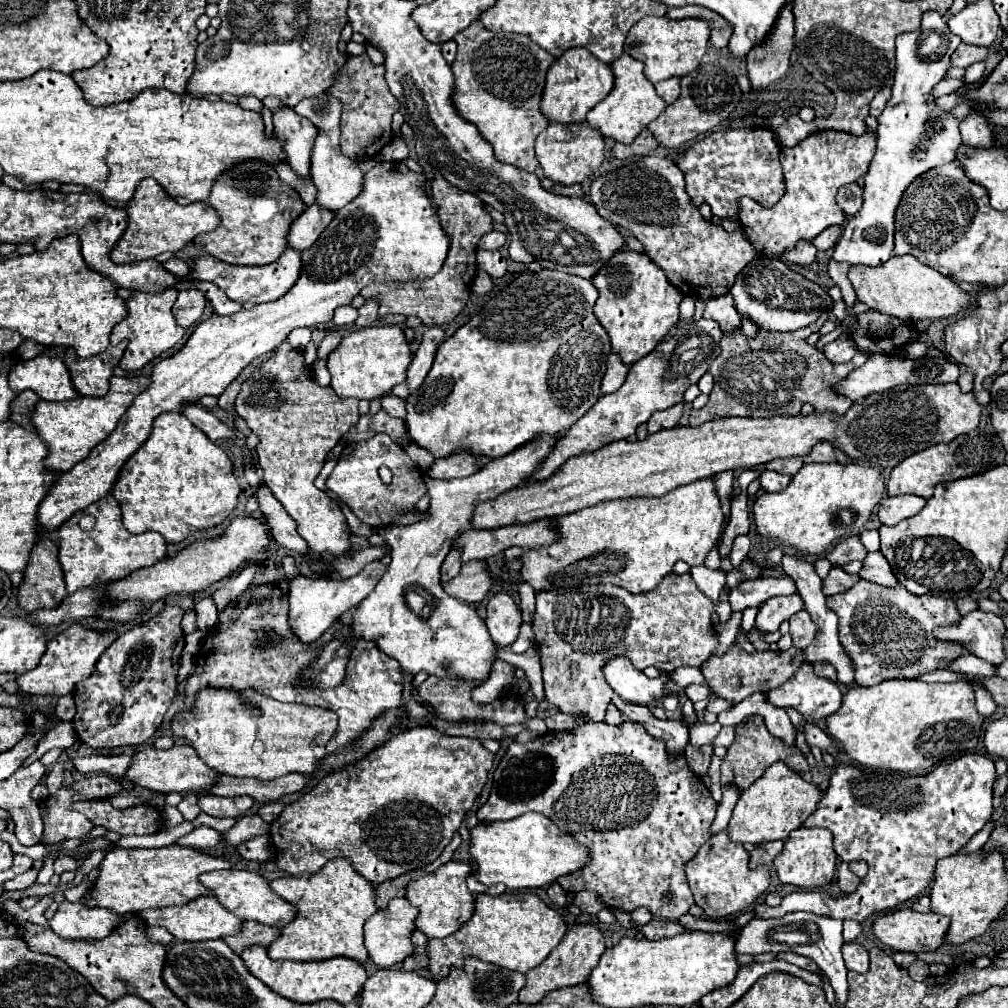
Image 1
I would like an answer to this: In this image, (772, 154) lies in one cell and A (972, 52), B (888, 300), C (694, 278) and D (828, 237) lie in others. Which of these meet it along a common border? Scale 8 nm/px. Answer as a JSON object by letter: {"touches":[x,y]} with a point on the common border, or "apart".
{"A":"apart","B":"apart","C":{"touches":[684,184]},"D":"apart"}

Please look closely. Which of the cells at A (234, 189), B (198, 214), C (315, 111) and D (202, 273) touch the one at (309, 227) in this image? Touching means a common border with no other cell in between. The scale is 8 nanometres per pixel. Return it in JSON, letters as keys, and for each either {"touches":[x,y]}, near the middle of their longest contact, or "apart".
{"A":{"touches":[290,226]},"B":"apart","C":{"touches":[325,207]},"D":{"touches":[294,249]}}

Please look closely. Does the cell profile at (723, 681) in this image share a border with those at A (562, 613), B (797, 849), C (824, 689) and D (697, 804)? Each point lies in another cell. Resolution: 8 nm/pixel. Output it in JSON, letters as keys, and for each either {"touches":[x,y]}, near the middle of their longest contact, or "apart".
{"A":{"touches":[706,658]},"B":"apart","C":{"touches":[786,680]},"D":"apart"}

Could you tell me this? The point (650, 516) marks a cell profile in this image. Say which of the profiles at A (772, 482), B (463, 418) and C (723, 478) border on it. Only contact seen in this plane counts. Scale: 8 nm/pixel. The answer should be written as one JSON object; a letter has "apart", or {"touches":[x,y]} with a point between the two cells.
{"A":"apart","B":"apart","C":{"touches":[720,506]}}

